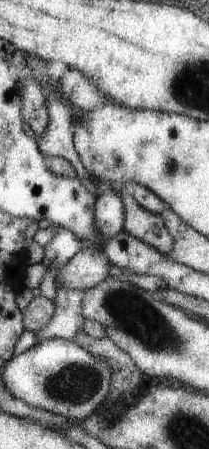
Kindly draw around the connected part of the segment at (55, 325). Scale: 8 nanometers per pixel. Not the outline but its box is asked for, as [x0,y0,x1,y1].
[38,288,83,340]

